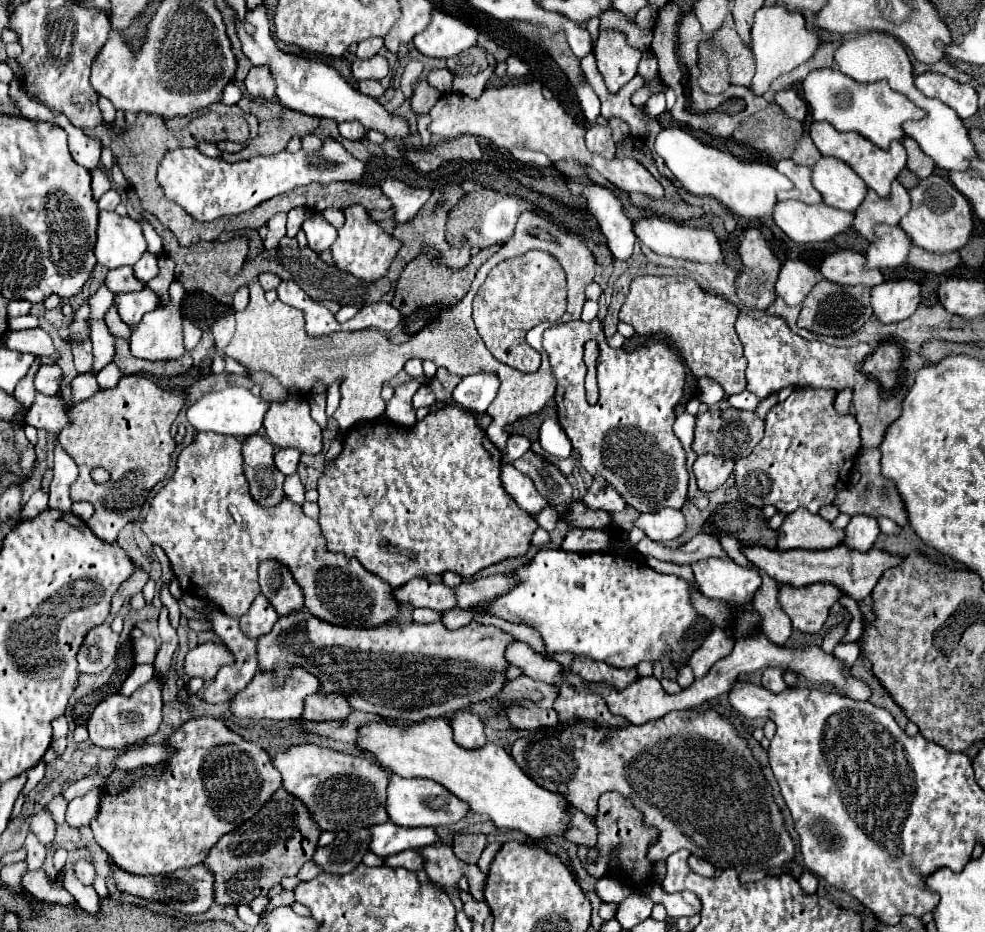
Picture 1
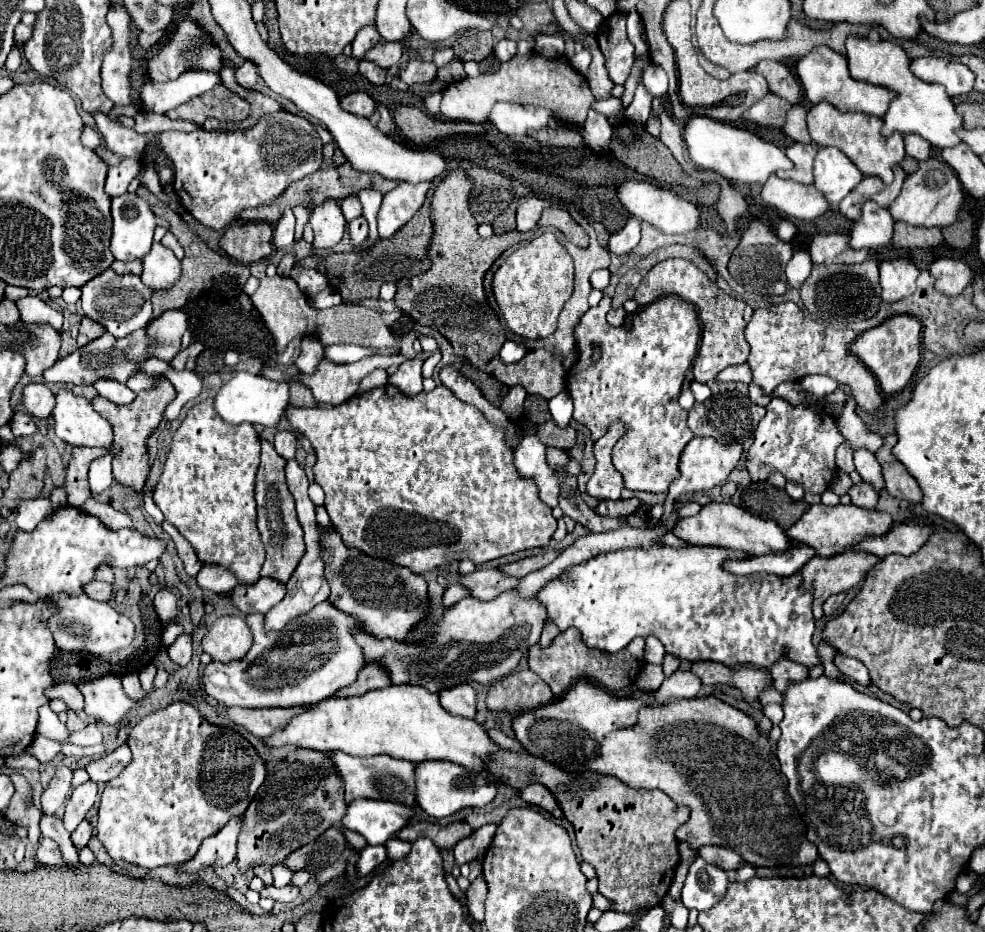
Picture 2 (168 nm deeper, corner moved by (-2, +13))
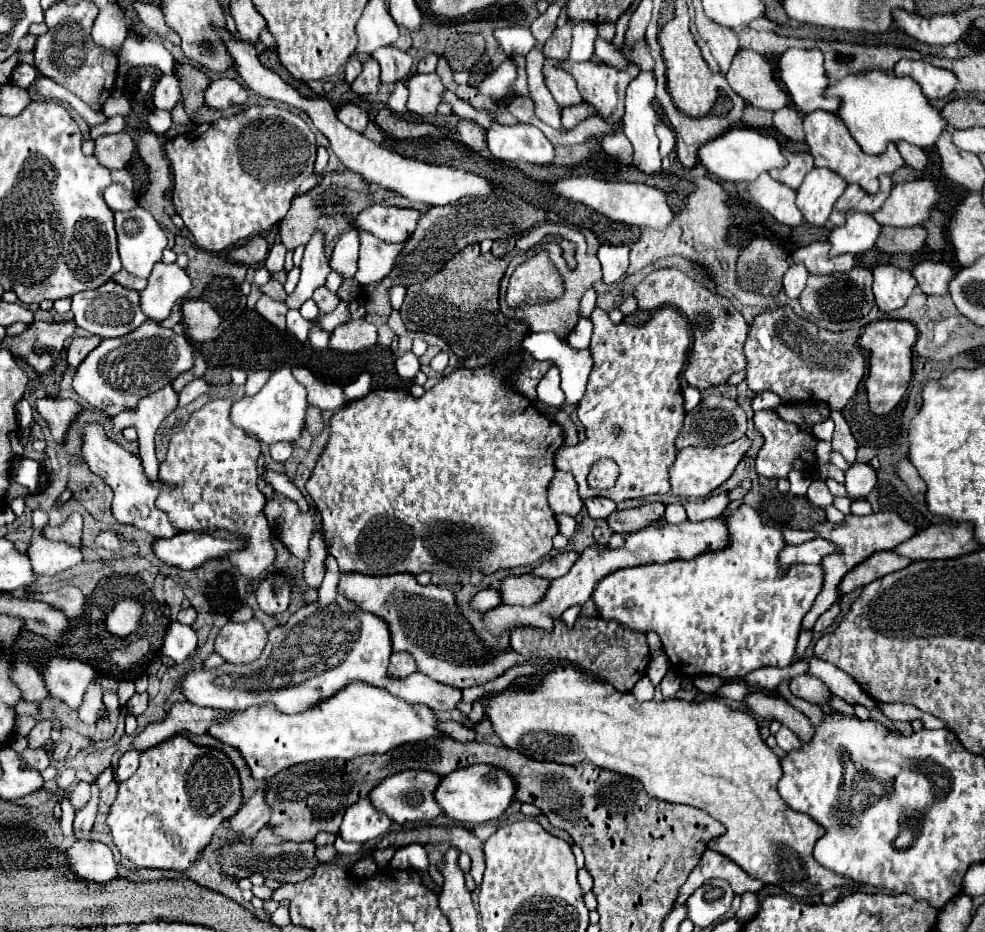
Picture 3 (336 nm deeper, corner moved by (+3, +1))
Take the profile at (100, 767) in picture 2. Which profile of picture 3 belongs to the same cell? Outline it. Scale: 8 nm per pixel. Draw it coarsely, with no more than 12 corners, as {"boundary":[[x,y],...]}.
{"boundary":[[131,748],[119,760],[115,776],[123,782],[139,768],[143,750]]}

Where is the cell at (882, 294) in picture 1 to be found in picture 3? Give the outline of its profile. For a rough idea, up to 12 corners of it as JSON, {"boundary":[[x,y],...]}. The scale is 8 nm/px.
{"boundary":[[891,264],[873,268],[883,312],[905,306],[917,280]]}

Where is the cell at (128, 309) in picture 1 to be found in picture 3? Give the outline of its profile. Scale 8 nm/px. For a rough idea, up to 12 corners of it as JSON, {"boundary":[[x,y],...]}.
{"boundary":[[113,280],[75,294],[75,322],[99,338],[125,336],[147,316]]}

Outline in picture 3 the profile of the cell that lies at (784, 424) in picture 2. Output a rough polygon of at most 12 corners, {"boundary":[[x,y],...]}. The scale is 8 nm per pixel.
{"boundary":[[773,410],[753,416],[765,444],[757,474],[787,478],[807,458],[813,474],[815,438]]}

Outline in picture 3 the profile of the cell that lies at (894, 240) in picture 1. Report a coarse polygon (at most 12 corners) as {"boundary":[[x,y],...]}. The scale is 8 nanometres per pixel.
{"boundary":[[847,212],[829,232],[831,256],[863,254],[881,226],[871,214]]}

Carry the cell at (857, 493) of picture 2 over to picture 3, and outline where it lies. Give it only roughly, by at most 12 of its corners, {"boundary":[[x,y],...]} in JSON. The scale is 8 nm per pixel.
{"boundary":[[853,462],[845,472],[847,492],[865,500],[877,482],[869,464]]}

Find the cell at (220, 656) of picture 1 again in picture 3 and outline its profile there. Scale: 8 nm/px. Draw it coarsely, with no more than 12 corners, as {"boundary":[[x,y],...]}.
{"boundary":[[261,620],[227,622],[215,652],[247,664],[261,656],[267,628]]}

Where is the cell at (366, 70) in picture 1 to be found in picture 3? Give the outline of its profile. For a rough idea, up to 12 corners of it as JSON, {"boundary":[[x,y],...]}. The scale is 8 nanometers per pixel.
{"boundary":[[385,46],[373,56],[381,64],[381,82],[407,78],[413,58]]}

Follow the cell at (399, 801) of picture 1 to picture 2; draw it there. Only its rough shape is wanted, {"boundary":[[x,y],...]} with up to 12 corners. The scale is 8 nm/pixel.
{"boundary":[[448,762],[416,764],[416,806],[432,818],[496,796]]}

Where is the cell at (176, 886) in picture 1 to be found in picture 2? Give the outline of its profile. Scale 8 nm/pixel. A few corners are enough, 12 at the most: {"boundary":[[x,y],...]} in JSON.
{"boundary":[[238,820],[204,840],[178,870],[198,876],[228,866],[236,856]]}

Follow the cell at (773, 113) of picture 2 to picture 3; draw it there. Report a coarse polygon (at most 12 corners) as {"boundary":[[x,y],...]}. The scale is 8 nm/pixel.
{"boundary":[[747,104],[741,122],[751,128],[769,128],[773,112]]}

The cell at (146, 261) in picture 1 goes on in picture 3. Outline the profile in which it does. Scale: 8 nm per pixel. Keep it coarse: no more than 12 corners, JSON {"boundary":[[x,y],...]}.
{"boundary":[[155,264],[141,310],[169,318],[187,296],[191,278],[177,264]]}

